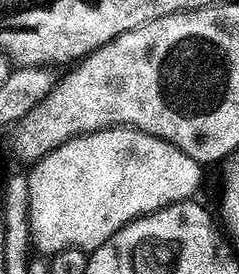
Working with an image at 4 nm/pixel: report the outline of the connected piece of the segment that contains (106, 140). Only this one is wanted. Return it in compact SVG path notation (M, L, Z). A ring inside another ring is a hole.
M109 128L106 132L95 132L95 144L76 144L74 140L67 142L61 148L56 148L50 156L44 160L38 160L32 165L33 176L30 177L31 191L31 232L35 237L45 236L48 232L57 231L61 235L60 247L65 250L80 250L85 254L92 254L103 247L107 241L119 230L123 230L129 224L139 218L149 216L152 212L159 212L164 208L170 208L173 204L183 204L194 199L193 196L201 188L202 165L195 163L186 152L180 152L175 146L171 146L166 140L160 140L149 136L146 132L137 132L134 128Z

